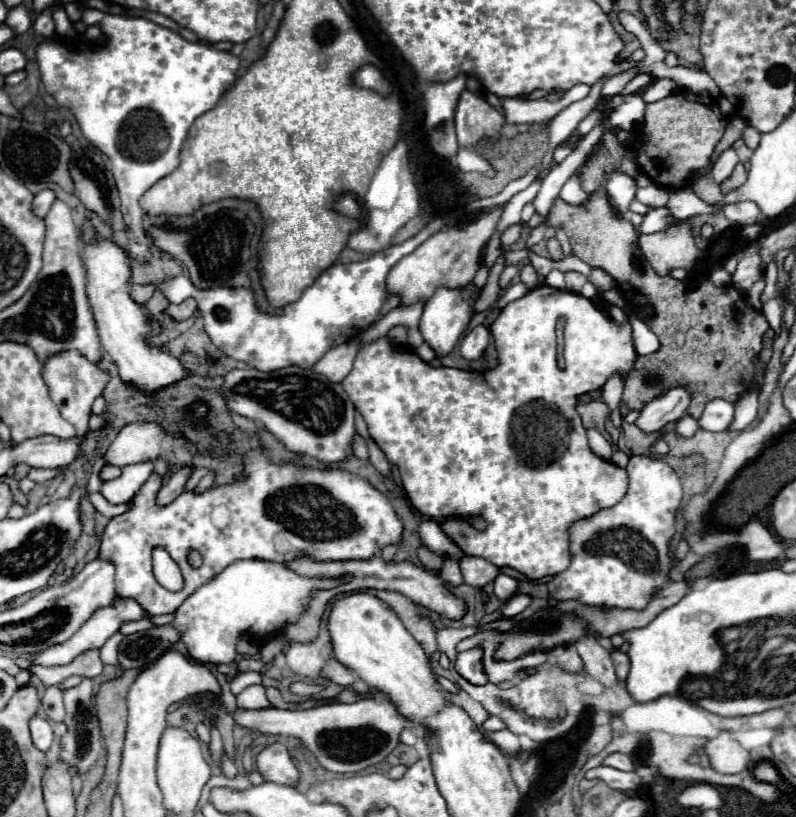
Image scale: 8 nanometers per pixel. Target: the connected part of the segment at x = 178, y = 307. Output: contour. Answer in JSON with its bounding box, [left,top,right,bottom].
[165,298,197,322]

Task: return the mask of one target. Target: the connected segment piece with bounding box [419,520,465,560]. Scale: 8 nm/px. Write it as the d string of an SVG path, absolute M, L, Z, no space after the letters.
M427 520L427 522L421 522L419 524L419 536L423 540L423 544L433 550L435 554L439 556L451 556L451 558L463 558L465 554L461 552L459 546L455 546L447 534L439 528L439 524L435 520Z

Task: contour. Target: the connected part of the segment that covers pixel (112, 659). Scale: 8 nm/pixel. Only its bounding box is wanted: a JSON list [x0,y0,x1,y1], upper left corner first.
[100,638,117,664]

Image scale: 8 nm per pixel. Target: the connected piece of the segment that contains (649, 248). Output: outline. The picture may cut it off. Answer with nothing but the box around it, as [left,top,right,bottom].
[639,220,699,276]

